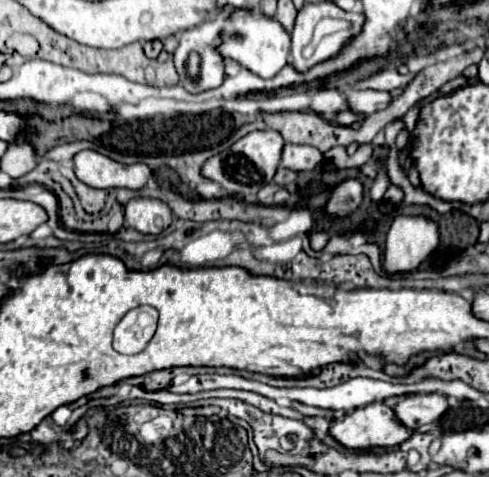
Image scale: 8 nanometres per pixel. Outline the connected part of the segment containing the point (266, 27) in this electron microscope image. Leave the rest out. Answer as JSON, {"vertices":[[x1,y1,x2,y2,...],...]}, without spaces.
{"vertices":[[257,8,255,10,233,10,229,22,223,28,221,54,225,58,237,60,243,68,259,74,261,78,273,78,285,64,289,56,291,38,285,28,271,18,265,18]]}

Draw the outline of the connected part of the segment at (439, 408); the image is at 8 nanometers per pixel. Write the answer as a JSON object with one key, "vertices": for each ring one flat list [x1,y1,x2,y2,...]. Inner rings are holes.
{"vertices":[[407,394,401,402,395,404,395,418,409,428,415,430,421,424,437,422,445,412,449,404,447,398,441,394]]}

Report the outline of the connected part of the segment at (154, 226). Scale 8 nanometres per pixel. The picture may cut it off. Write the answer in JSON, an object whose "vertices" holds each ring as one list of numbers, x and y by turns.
{"vertices":[[133,198,124,208,123,227,141,234,161,234,173,222,171,208,161,200]]}

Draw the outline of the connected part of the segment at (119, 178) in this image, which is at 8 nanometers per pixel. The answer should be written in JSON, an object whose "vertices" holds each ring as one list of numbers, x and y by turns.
{"vertices":[[93,150,79,152,73,162,77,178,93,188,141,190,153,174,147,164,119,164]]}

